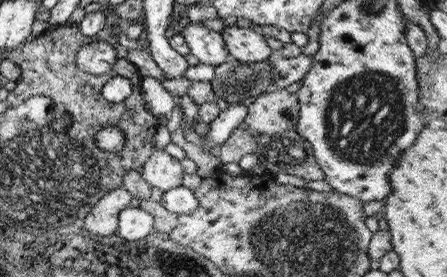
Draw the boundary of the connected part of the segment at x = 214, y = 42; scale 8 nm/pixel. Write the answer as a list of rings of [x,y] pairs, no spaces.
[[[185,21],[181,35],[189,48],[189,53],[195,56],[200,64],[216,67],[226,60],[228,51],[219,33],[200,23]]]

